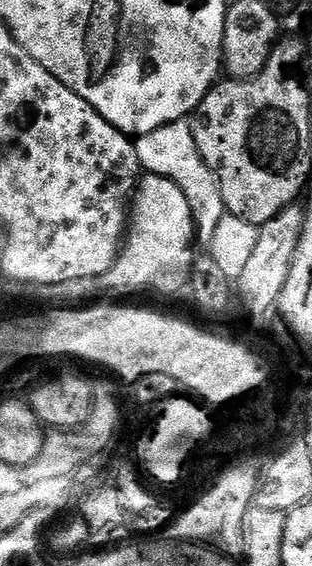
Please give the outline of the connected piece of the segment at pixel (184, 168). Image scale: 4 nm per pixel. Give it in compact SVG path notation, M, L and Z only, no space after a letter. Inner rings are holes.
M187 120L174 122L157 128L157 132L140 134L135 147L139 165L146 173L165 176L173 180L173 184L177 184L181 192L185 192L189 200L189 208L193 212L196 239L200 243L209 244L213 240L213 234L217 232L217 226L221 224L224 214L227 213L227 205L221 196L217 176L201 156L192 123Z

